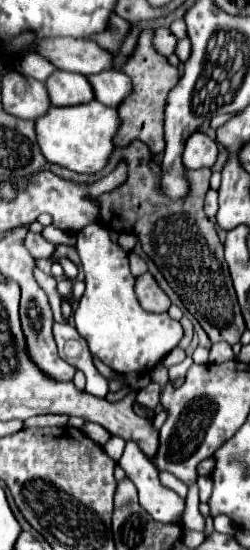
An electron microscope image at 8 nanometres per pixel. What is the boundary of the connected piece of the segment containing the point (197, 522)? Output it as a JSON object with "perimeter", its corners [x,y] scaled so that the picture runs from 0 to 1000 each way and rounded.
{"perimeter":[[[776,880],[776,884],[752,887],[744,927],[736,927],[736,942],[728,942],[728,949],[736,949],[744,960],[768,960],[768,964],[792,964],[792,967],[816,967],[824,949],[816,949],[816,938],[800,935],[800,927],[792,927],[792,913],[800,913],[800,909],[792,909],[792,884]]]}

